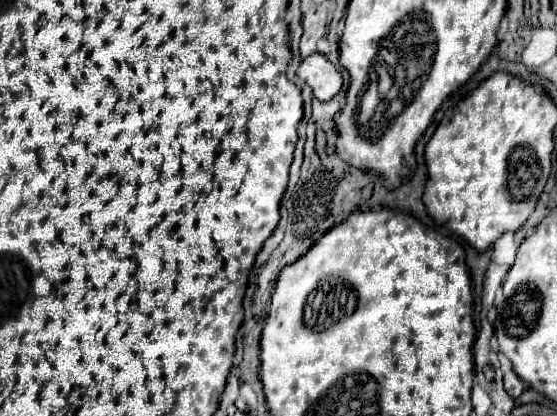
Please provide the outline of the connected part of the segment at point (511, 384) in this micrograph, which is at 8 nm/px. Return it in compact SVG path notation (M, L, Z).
M507 371L507 373L503 375L503 381L505 381L505 389L507 389L507 393L509 393L513 399L519 397L521 391L525 389L525 383L515 375L515 371Z

